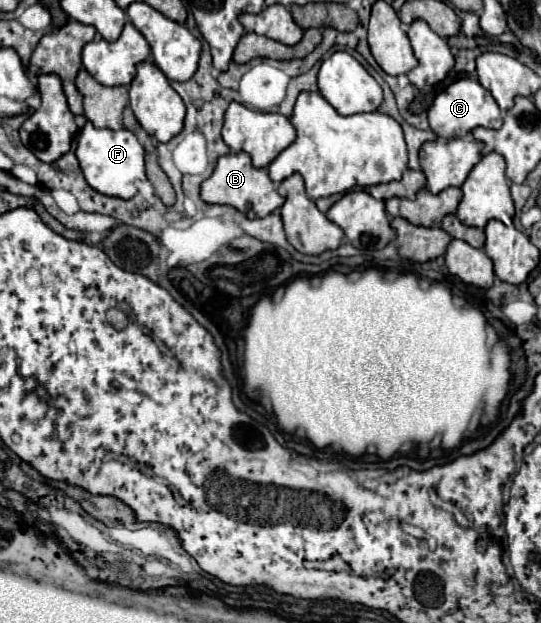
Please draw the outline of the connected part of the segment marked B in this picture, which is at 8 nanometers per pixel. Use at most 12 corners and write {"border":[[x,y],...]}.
{"border":[[244,152],[218,158],[200,198],[248,218],[284,204]]}

